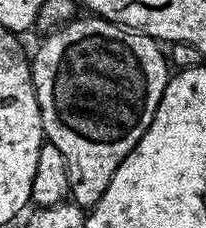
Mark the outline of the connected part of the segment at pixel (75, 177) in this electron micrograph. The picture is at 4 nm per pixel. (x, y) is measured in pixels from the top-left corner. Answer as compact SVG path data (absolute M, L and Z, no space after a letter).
M76 18L42 37L30 61L31 81L41 110L46 143L57 146L65 157L69 174L69 196L84 210L90 210L105 194L117 166L131 153L133 146L149 130L153 114L169 79L169 60L158 43L142 32L132 32L108 20Z

